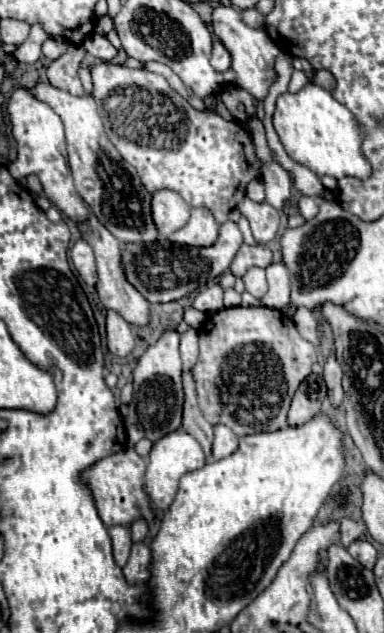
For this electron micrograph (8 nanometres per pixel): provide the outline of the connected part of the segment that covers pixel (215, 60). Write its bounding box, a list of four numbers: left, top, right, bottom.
[212,37,230,71]

